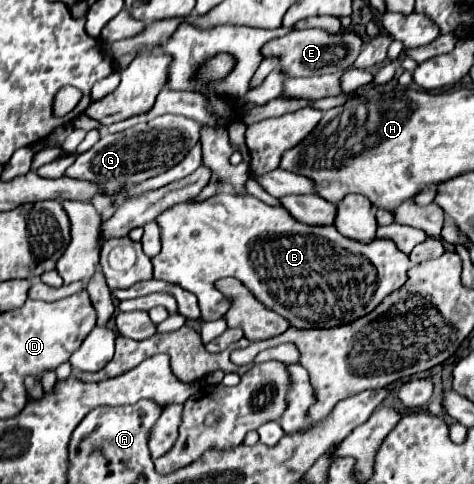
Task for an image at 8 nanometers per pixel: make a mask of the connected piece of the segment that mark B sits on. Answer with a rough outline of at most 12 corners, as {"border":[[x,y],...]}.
{"border":[[219,191],[165,209],[153,277],[215,321],[221,277],[293,327],[371,313],[395,241]]}

